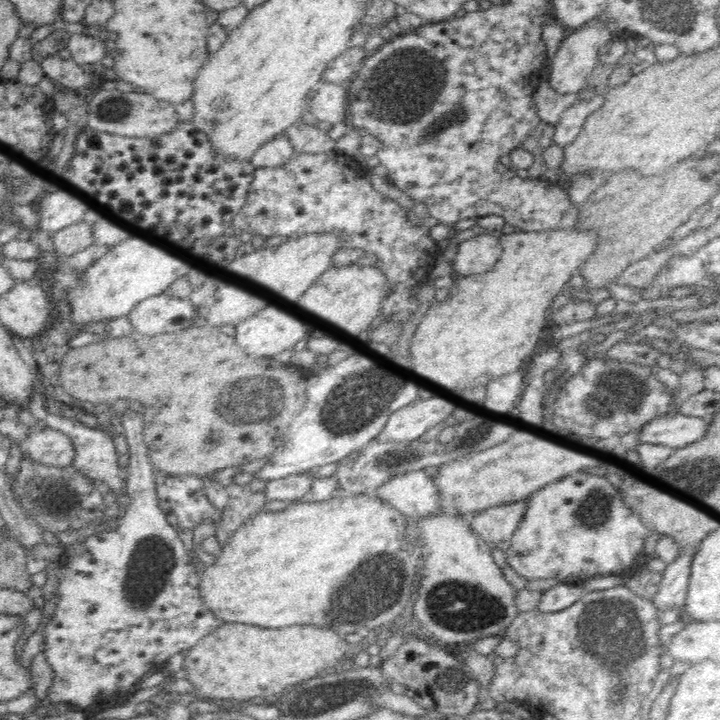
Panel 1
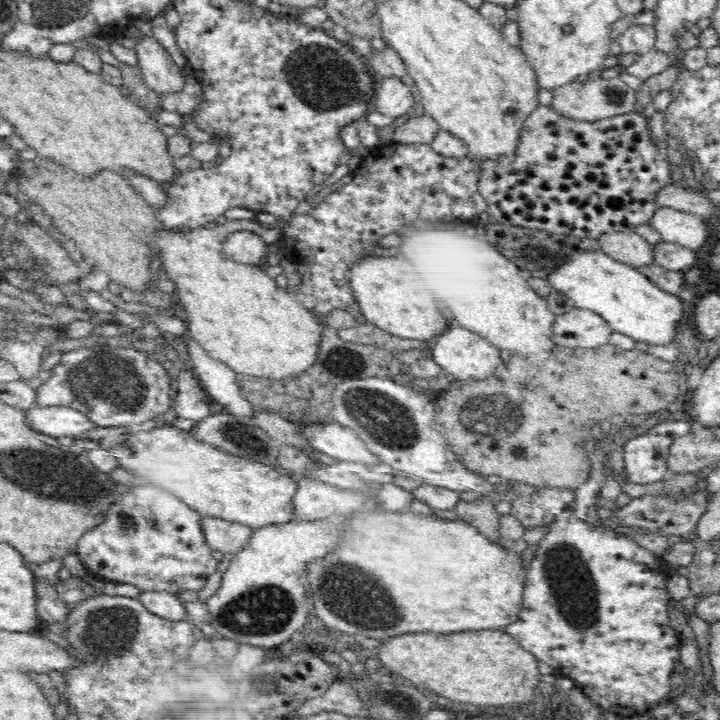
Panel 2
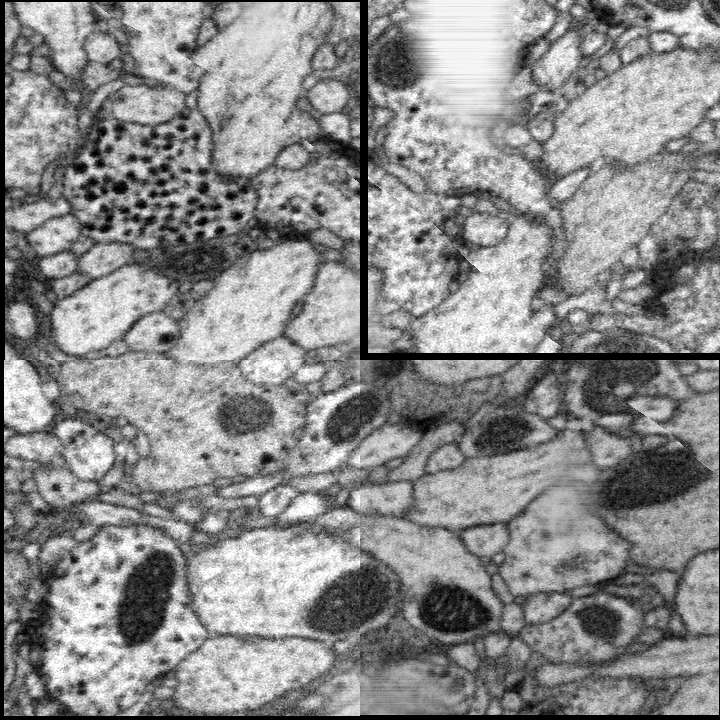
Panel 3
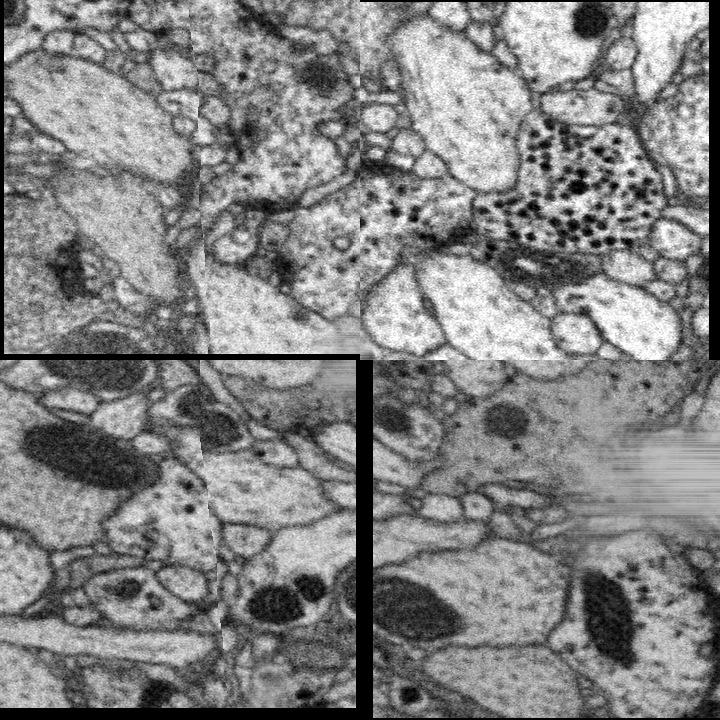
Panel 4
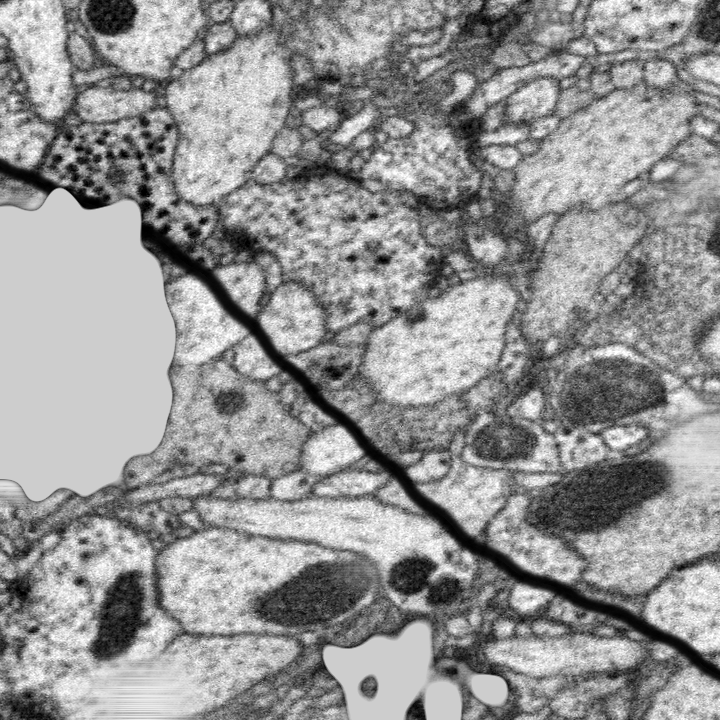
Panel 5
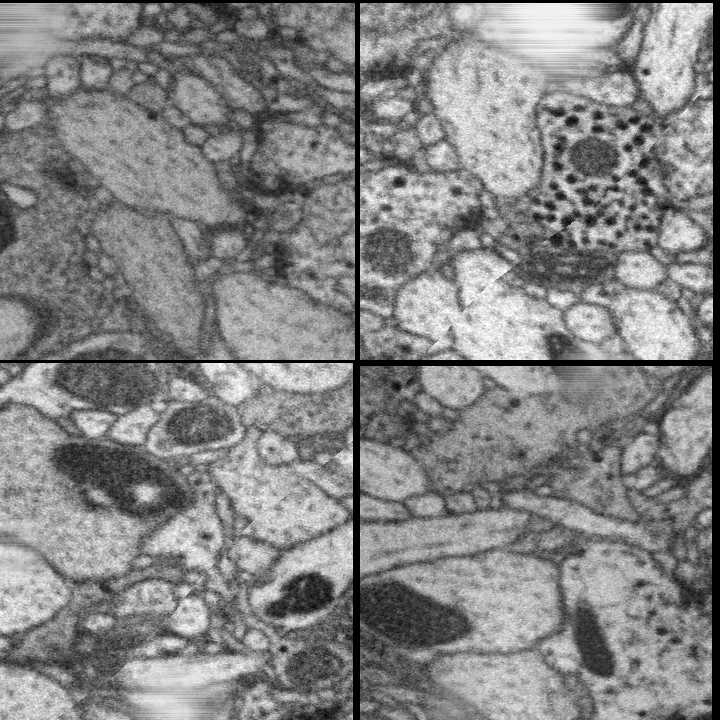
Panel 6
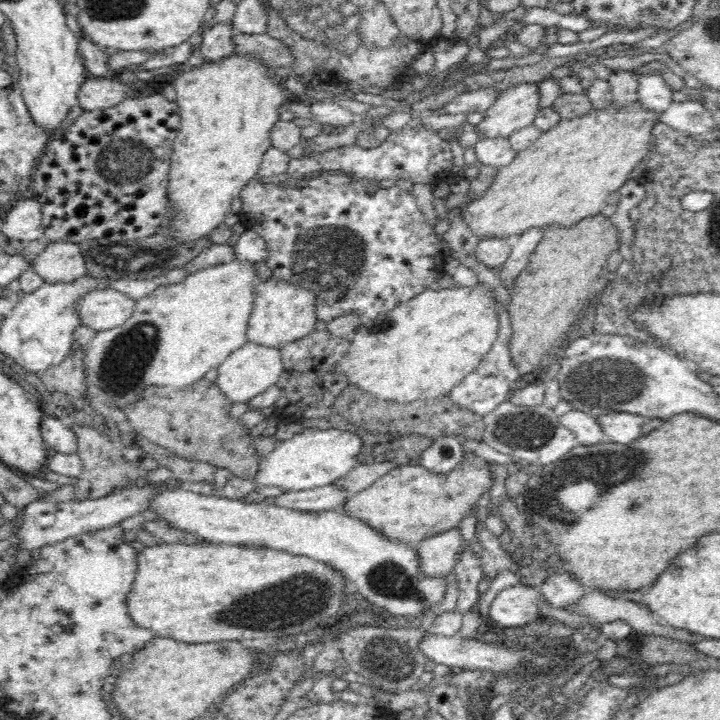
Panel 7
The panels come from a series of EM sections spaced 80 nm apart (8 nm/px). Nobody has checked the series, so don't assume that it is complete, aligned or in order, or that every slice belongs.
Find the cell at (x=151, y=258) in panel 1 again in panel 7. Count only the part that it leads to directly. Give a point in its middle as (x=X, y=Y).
(x=38, y=334)

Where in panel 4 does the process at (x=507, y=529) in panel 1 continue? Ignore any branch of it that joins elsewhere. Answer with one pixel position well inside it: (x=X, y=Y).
(x=252, y=501)

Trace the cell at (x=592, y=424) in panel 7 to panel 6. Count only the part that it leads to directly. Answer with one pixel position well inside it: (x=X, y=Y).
(x=131, y=429)

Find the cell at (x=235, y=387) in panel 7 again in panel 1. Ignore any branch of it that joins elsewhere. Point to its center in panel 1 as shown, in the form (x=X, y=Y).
(x=272, y=332)

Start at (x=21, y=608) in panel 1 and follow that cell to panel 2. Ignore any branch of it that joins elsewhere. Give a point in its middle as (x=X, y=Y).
(x=712, y=608)

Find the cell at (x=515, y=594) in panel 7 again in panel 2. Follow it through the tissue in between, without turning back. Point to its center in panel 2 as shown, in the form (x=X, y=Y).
(x=166, y=605)

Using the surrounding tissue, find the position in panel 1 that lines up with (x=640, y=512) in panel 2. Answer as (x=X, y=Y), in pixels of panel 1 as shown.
(x=91, y=504)

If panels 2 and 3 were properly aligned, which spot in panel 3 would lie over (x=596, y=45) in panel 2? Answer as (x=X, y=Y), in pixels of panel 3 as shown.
(x=144, y=52)

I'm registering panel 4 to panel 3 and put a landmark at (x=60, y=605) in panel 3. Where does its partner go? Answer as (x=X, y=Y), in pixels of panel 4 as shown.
(x=685, y=612)

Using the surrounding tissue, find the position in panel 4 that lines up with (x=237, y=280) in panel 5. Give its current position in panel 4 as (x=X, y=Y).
(x=458, y=276)

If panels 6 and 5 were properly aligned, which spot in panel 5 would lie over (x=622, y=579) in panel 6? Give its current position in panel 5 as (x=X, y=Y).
(x=83, y=564)

